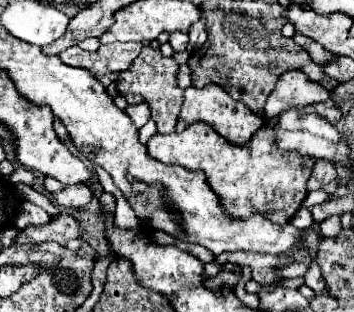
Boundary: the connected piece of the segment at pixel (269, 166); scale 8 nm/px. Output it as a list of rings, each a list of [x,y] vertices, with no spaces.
[[[194,122],[190,128],[186,128],[180,134],[178,132],[154,134],[150,138],[150,142],[146,142],[146,146],[148,146],[148,154],[152,158],[160,160],[162,164],[178,164],[178,166],[190,168],[190,170],[204,170],[210,188],[222,198],[222,204],[224,204],[226,212],[230,212],[230,216],[248,218],[252,212],[262,212],[270,220],[274,220],[276,224],[286,224],[298,212],[304,198],[306,198],[306,194],[308,194],[306,180],[310,178],[314,160],[298,156],[296,152],[278,150],[278,146],[274,142],[272,126],[274,126],[272,122],[266,122],[252,136],[252,140],[246,142],[246,146],[238,146],[238,144],[230,144],[228,140],[222,140],[222,136],[218,136],[218,132],[214,132],[206,122]]]

